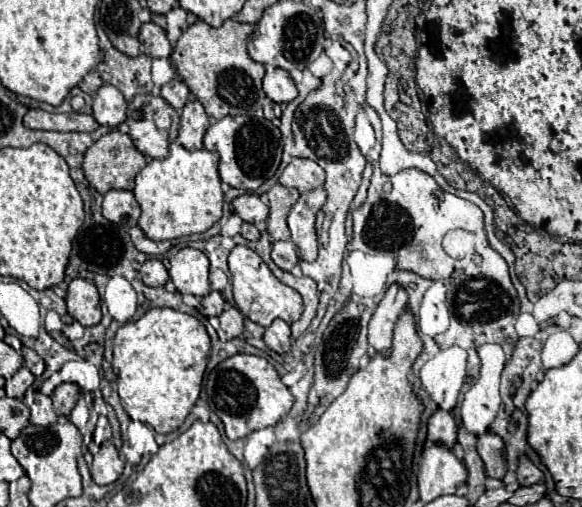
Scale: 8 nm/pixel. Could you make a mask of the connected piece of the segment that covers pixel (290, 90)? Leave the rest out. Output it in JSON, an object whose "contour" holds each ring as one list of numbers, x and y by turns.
{"contour":[[269,67,263,79,263,91,275,103,289,103,297,97,297,87,285,69]]}

